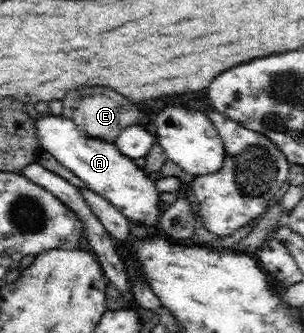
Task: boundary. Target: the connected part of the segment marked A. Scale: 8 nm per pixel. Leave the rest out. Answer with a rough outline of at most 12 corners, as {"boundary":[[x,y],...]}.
{"boundary":[[43,116],[41,151],[133,223],[159,226],[141,162],[73,120]]}

